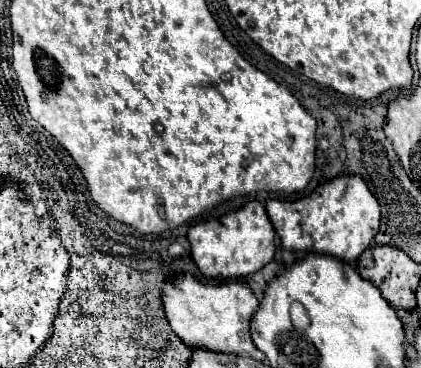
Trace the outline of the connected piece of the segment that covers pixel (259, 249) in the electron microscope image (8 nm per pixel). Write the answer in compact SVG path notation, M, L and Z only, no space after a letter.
M252 200L246 202L242 208L232 210L216 220L206 220L190 226L188 240L190 240L190 254L200 268L200 272L208 278L228 280L248 276L250 272L258 272L274 258L274 244L276 232L266 214L266 208Z

